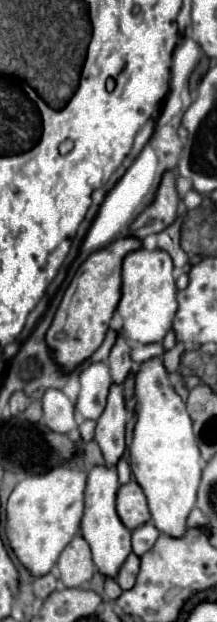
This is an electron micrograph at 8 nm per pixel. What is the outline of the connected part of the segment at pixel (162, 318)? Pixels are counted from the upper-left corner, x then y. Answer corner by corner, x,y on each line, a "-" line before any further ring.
135,250
123,260
123,286
121,286
121,302
117,306
119,316
123,318
123,332
129,340
139,344
163,342
169,332
175,312
177,288
173,278
173,262
163,250

